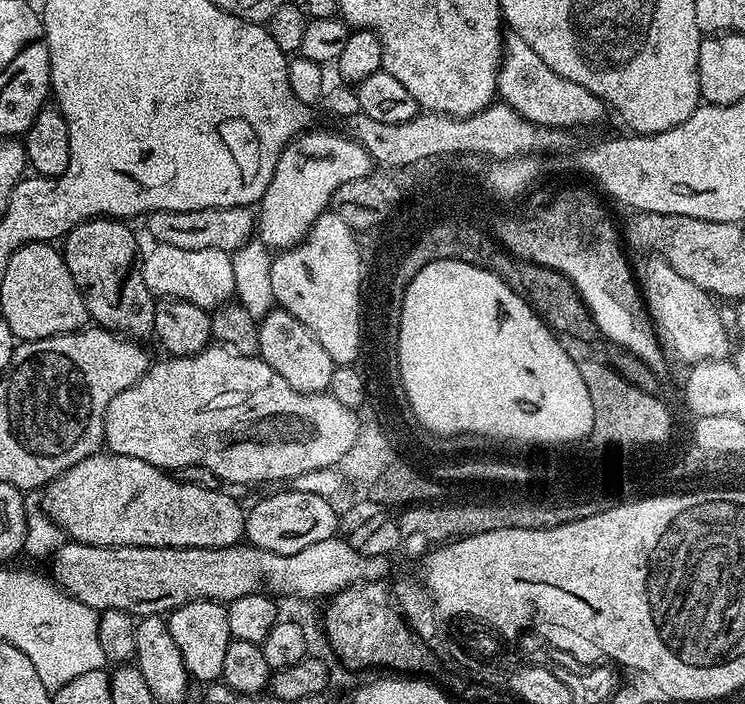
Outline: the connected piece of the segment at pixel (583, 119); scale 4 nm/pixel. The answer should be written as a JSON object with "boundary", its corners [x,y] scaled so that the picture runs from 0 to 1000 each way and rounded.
{"boundary":[[[691,48],[677,53],[666,129],[670,141],[683,148],[699,168],[730,182],[795,182],[813,161],[811,143],[792,134],[784,122],[744,105],[744,99],[738,99],[738,94],[733,94],[733,88],[728,88],[728,82],[722,82],[722,77],[717,77],[717,71],[711,71],[711,65]]]}

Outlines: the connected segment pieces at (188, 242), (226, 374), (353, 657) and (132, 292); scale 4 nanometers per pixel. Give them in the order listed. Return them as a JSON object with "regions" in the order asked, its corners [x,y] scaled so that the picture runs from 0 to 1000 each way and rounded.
{"regions":[[[[333,293],[277,298],[212,298],[199,303],[196,317],[209,347],[239,349],[246,355],[295,355],[310,361],[332,341],[340,339],[346,324],[346,307]]],[[[281,491],[272,500],[267,500],[264,506],[234,506],[219,510],[211,517],[208,513],[189,540],[160,557],[148,571],[148,577],[142,577],[140,631],[154,646],[191,651],[191,656],[201,656],[208,665],[221,668],[235,668],[250,662],[274,662],[285,668],[298,685],[306,686],[307,682],[311,688],[349,688],[353,682],[391,685],[400,673],[455,661],[470,639],[470,634],[475,634],[481,601],[478,602],[479,587],[474,581],[459,577],[459,571],[454,571],[444,560],[405,560],[384,548],[383,540],[374,531],[368,531],[368,526],[362,526],[362,520],[357,520],[357,514],[344,506],[322,506],[318,500],[299,491]]],[[[490,825],[452,842],[435,875],[435,898],[450,932],[472,952],[491,949],[526,949],[534,957],[585,963],[593,953],[589,933],[579,916],[568,911],[552,892],[541,874],[526,861],[523,847],[509,825]]],[[[125,310],[113,313],[109,318],[101,318],[95,327],[85,337],[83,362],[89,378],[94,384],[94,395],[99,395],[103,412],[110,418],[110,429],[115,429],[115,440],[118,442],[122,459],[136,466],[144,466],[146,472],[154,472],[162,479],[180,483],[184,486],[197,484],[207,473],[207,440],[209,439],[211,422],[205,419],[204,413],[197,409],[196,398],[189,386],[189,376],[185,374],[185,364],[183,369],[183,335],[170,324],[168,314],[161,310]]]]}

